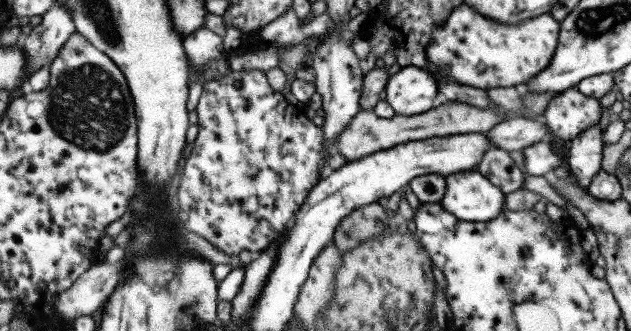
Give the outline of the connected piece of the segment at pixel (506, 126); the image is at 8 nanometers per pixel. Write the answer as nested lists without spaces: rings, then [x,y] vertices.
[[[517,115],[495,124],[486,134],[493,148],[522,151],[526,147],[543,141],[548,135],[546,122]]]

